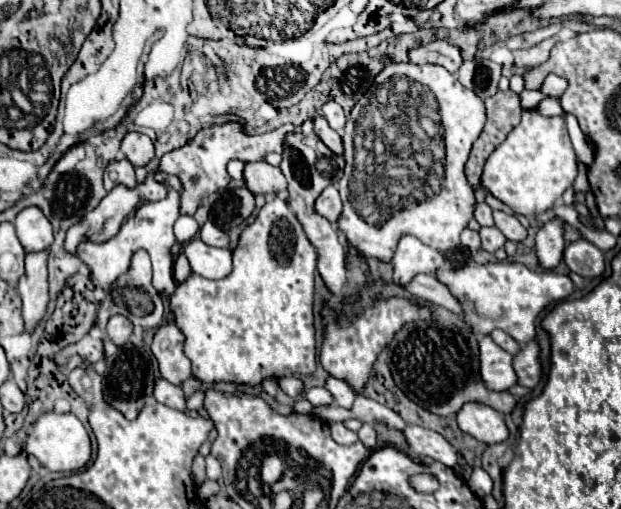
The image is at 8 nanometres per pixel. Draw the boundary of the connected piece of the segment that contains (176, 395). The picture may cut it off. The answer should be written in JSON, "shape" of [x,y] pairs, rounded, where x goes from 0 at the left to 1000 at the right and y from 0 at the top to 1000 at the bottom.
{"shape":[[[251,741],[248,749],[248,768],[251,768],[251,788],[261,796],[271,796],[277,804],[296,807],[300,804],[300,776],[290,756],[277,756],[261,741]]]}

